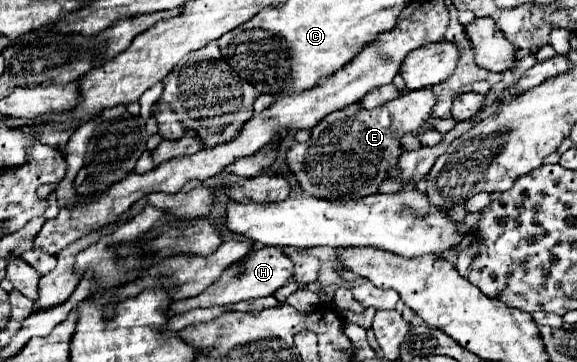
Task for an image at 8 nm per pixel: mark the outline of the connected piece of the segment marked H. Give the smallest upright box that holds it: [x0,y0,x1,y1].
[170,246,294,314]

